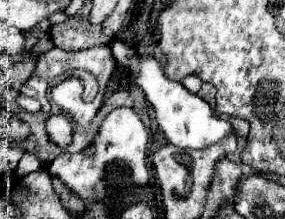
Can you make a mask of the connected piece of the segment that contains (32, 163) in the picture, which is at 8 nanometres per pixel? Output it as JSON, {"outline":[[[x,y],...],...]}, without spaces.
{"outline":[[[26,153],[26,155],[20,159],[16,173],[18,173],[20,177],[24,177],[28,171],[36,171],[36,169],[40,169],[40,167],[42,167],[42,165],[40,165],[38,157],[36,157],[34,153]]]}

